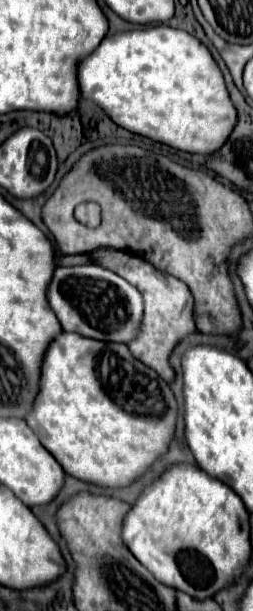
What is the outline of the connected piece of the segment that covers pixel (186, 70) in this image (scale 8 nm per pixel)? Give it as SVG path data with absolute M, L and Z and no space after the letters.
M167 25L105 37L101 45L79 63L79 89L83 99L95 101L117 125L187 153L211 155L219 151L237 125L237 109L211 51L191 33Z

